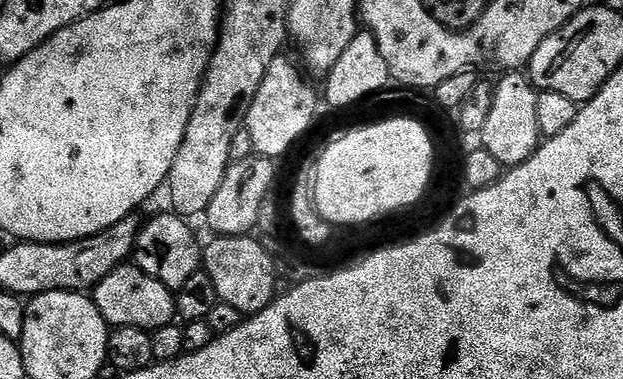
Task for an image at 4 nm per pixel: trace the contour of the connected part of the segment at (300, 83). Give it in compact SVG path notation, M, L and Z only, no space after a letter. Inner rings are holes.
M281 54L269 62L269 70L261 82L261 90L257 90L257 98L253 98L253 106L249 106L246 127L249 130L251 146L256 156L280 158L307 131L315 120L315 111L321 104L321 96L315 93L315 88L306 80L308 77L301 71L300 65Z

